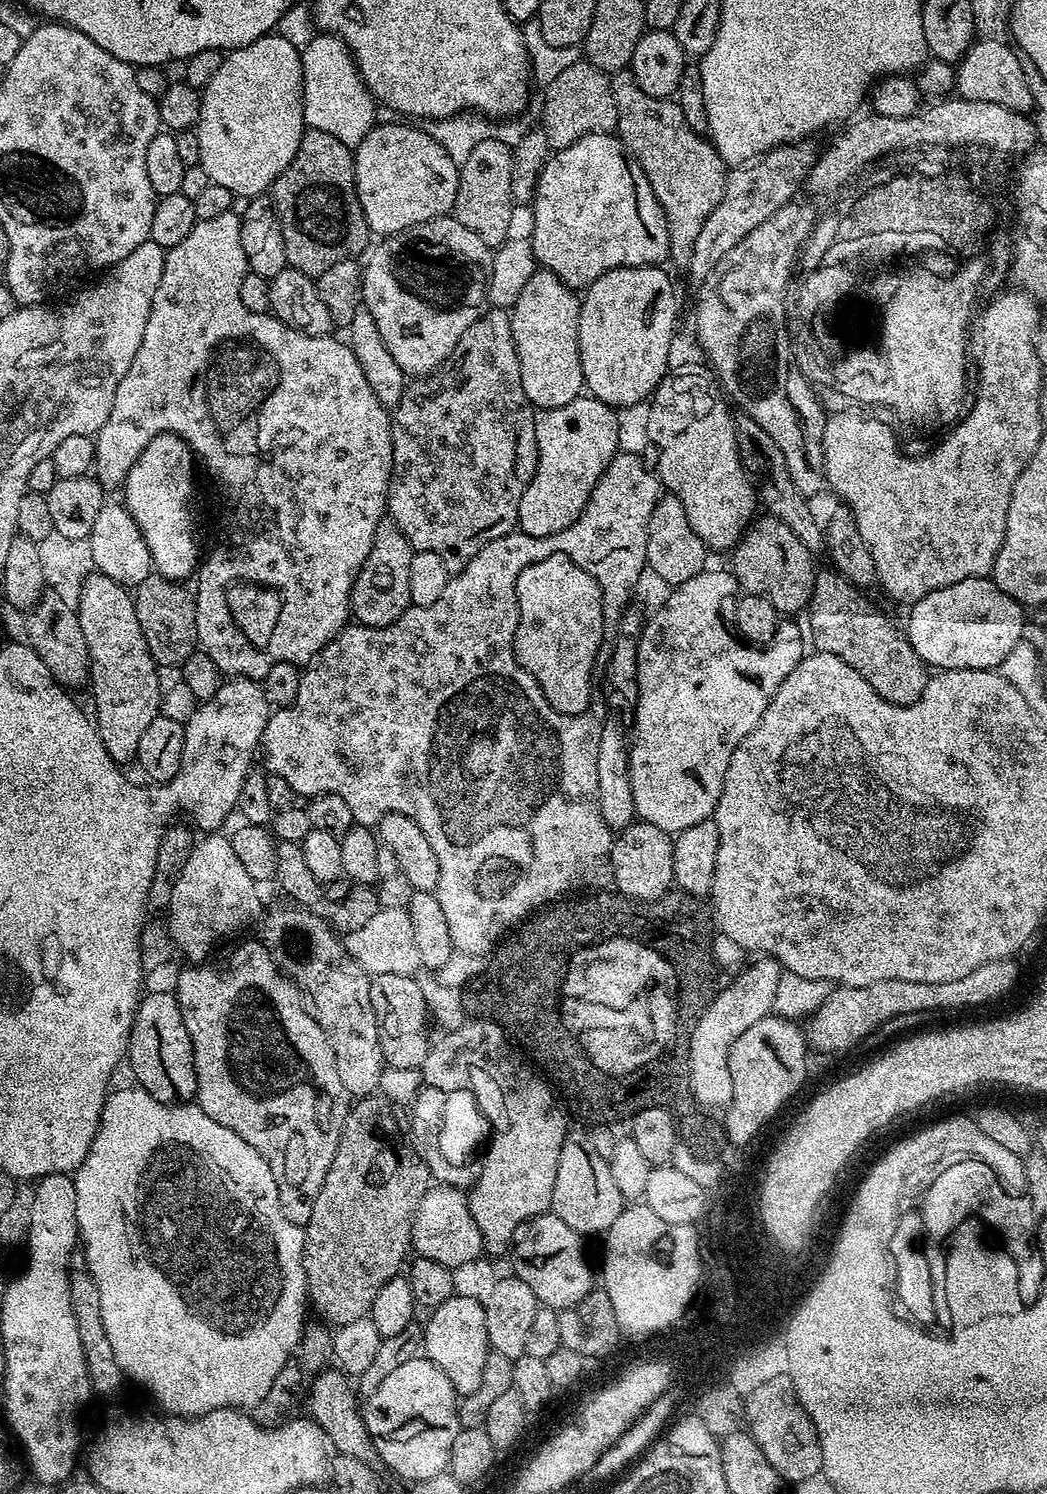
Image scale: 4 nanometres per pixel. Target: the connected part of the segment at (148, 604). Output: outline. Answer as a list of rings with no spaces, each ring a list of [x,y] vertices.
[[[151,574],[135,585],[134,599],[138,626],[142,626],[142,634],[146,638],[146,646],[153,662],[161,669],[179,669],[186,662],[186,658],[190,658],[190,654],[197,651],[200,643],[193,593],[189,589],[187,592],[177,581],[168,580],[159,574]]]

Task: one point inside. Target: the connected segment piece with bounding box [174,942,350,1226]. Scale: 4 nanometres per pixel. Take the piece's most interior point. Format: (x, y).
(264, 1068)

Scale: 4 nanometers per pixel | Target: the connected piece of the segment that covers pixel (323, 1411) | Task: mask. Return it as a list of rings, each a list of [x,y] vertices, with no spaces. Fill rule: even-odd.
[[[328,1366],[323,1371],[315,1373],[311,1377],[312,1389],[307,1389],[308,1408],[311,1419],[322,1429],[331,1447],[342,1455],[353,1455],[360,1458],[362,1462],[376,1466],[381,1463],[378,1450],[372,1441],[372,1435],[368,1433],[368,1427],[362,1415],[361,1405],[356,1405],[358,1401],[357,1393],[347,1384],[345,1373],[339,1367]]]

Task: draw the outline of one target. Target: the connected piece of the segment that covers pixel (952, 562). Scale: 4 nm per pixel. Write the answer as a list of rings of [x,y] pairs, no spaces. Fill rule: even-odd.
[[[840,412],[837,416],[829,415],[824,422],[824,479],[827,487],[835,492],[844,503],[852,508],[854,518],[858,522],[858,530],[862,530],[862,538],[874,558],[874,566],[878,577],[879,587],[884,587],[896,600],[901,600],[905,606],[911,606],[917,600],[926,598],[932,591],[946,586],[954,586],[954,582],[962,582],[966,578],[975,576],[987,577],[996,565],[996,555],[1004,541],[1006,534],[1006,514],[1004,512],[1004,452],[992,452],[992,436],[1000,432],[1000,424],[967,424],[964,419],[955,425],[951,432],[943,437],[944,448],[931,449],[929,456],[921,460],[907,460],[896,449],[897,437],[893,429],[888,429],[880,420],[863,420],[860,416],[854,416],[850,412]]]

